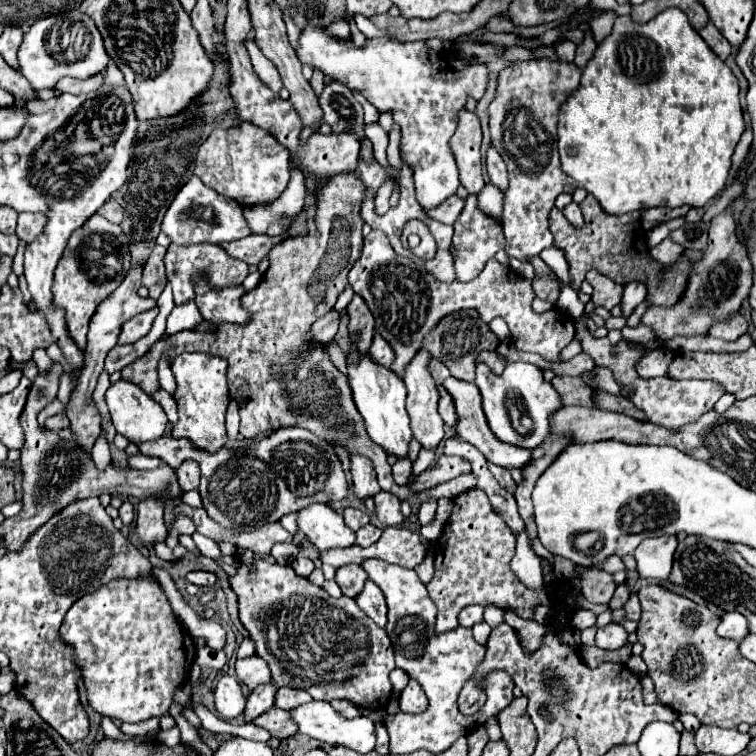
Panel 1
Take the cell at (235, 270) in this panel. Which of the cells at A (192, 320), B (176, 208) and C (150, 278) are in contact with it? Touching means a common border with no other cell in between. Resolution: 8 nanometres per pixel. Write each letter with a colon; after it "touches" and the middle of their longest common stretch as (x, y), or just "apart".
A: touches (184, 301)
B: touches (194, 244)
C: touches (164, 268)

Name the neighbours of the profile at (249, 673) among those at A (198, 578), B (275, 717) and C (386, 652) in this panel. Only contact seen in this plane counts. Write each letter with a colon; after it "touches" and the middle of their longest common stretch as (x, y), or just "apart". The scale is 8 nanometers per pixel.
A: apart
B: apart
C: touches (266, 664)

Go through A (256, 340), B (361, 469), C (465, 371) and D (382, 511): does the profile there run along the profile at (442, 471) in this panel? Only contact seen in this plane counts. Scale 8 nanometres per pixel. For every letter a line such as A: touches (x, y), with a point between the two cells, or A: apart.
A: touches (441, 483)
B: apart
C: apart
D: apart

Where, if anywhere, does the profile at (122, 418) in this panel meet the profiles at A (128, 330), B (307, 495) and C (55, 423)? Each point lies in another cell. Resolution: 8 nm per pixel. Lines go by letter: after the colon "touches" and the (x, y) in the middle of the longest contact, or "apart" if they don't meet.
A: apart
B: touches (151, 441)
C: apart

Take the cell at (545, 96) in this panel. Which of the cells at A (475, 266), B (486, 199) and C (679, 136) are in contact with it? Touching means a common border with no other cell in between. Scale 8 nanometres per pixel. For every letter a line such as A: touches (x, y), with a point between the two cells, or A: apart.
A: touches (503, 232)
B: touches (502, 205)
C: touches (556, 129)

